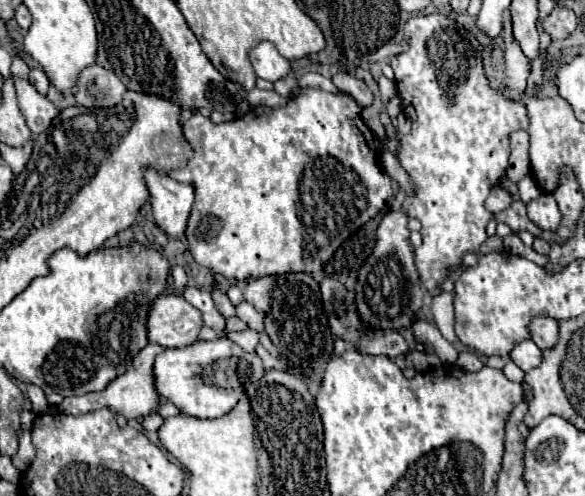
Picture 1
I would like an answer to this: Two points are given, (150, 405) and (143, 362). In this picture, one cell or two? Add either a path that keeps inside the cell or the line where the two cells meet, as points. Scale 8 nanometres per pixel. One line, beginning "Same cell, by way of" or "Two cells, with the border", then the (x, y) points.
Same cell, by way of (145, 384)

